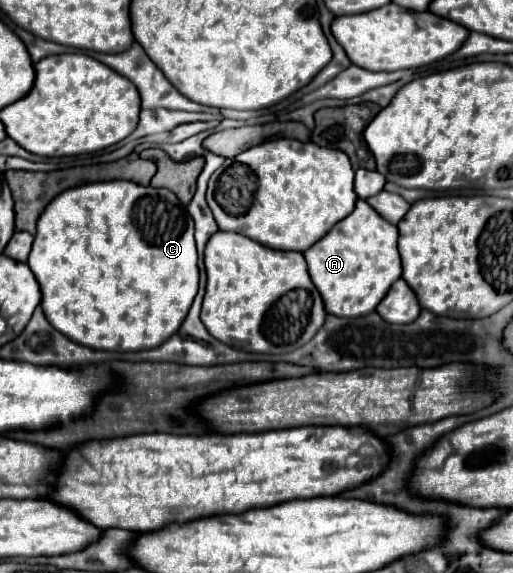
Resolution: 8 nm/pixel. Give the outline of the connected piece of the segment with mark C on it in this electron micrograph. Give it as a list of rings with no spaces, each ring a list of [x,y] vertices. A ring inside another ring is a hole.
[[[128,180],[88,183],[70,188],[62,192],[60,196],[56,196],[38,218],[38,232],[32,244],[32,252],[28,256],[28,266],[40,284],[42,310],[48,316],[48,322],[56,330],[64,332],[64,336],[68,336],[70,340],[88,348],[96,348],[96,350],[130,352],[130,350],[150,350],[150,348],[160,346],[164,340],[168,340],[168,336],[172,336],[180,328],[198,292],[198,256],[196,256],[196,244],[194,244],[194,228],[192,228],[192,218],[188,216],[186,208],[176,198],[176,194],[166,188],[140,186]]]

